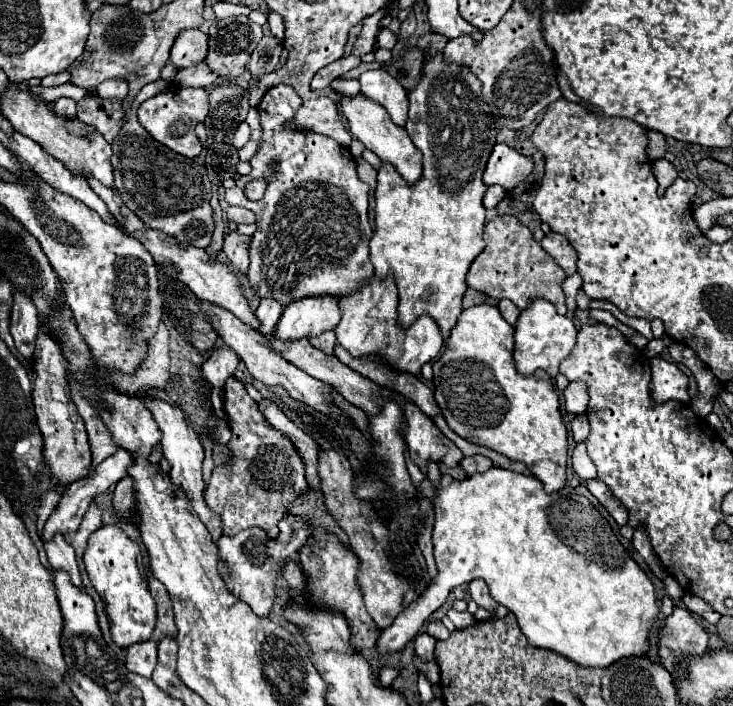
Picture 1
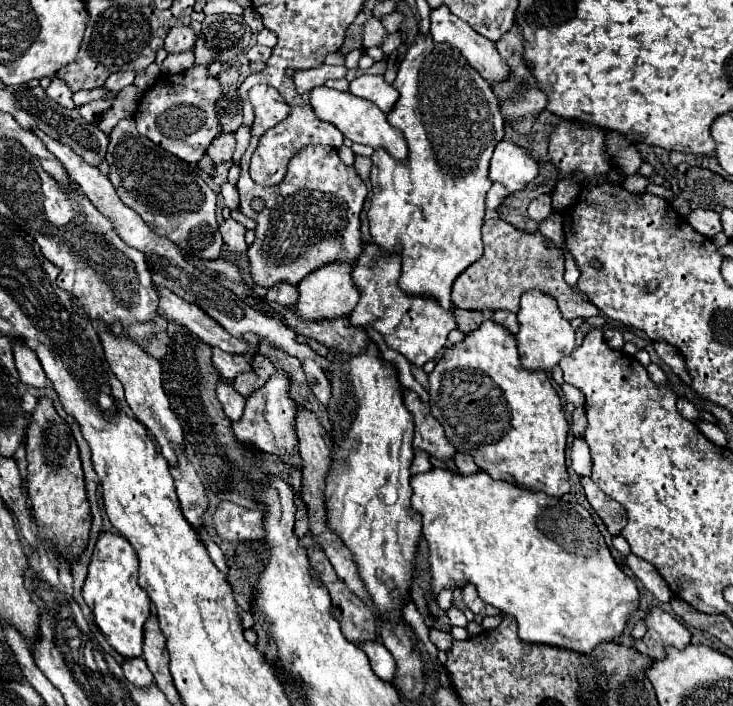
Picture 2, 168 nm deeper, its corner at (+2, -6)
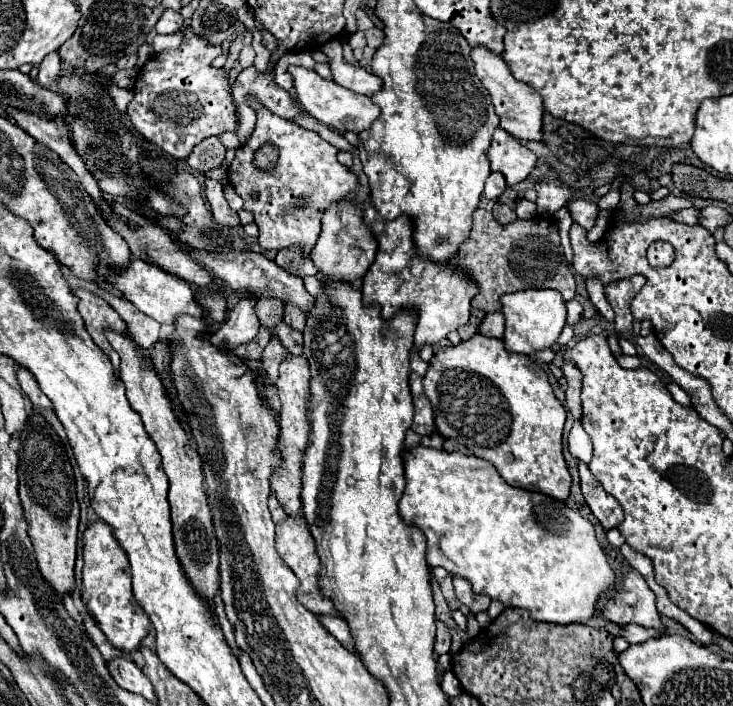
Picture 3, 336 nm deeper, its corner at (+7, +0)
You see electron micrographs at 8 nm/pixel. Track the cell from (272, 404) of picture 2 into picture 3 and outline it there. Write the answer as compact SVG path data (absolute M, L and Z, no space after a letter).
M272 336L270 342L268 342L268 346L264 348L264 354L262 354L262 366L264 366L270 382L276 382L276 378L278 378L278 366L280 366L280 362L282 362L282 358L286 354L288 354L288 350L282 346L282 342L276 336Z

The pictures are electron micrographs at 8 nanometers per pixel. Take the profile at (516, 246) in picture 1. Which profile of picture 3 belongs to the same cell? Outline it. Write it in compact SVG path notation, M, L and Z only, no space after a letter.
M478 208L472 216L470 236L466 242L462 242L458 254L452 258L452 264L468 270L468 274L474 276L480 292L474 296L472 306L484 312L498 312L502 294L526 288L558 290L564 302L576 296L576 282L564 258L558 226L552 218L516 218L512 224L502 226L492 218L490 212Z

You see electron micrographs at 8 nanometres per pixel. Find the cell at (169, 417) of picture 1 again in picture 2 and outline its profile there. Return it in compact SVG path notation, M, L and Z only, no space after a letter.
M99 324L99 338L103 342L103 348L105 348L105 356L107 356L107 362L111 366L111 370L115 372L115 376L119 378L119 382L123 384L125 388L125 400L127 404L131 406L131 410L135 412L137 420L141 424L145 424L145 428L149 428L149 432L155 436L155 440L159 442L161 446L161 452L163 456L169 460L171 466L177 464L177 452L175 452L175 446L183 448L183 428L175 416L175 412L171 410L171 404L169 404L169 398L163 390L163 384L161 384L161 370L159 370L159 362L149 356L147 352L143 352L135 342L127 340L127 338L117 338L113 336L105 324Z

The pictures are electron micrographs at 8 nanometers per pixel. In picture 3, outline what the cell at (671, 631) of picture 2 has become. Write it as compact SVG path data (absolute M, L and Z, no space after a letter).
M634 568L622 570L622 582L614 592L614 598L600 610L604 620L614 624L640 624L646 628L664 630L660 614L656 610L654 592L646 586L644 578Z

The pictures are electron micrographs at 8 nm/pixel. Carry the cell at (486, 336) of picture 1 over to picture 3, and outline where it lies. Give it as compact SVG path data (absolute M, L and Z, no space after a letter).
M474 334L470 340L460 342L458 346L438 350L430 360L422 384L426 396L432 402L436 428L444 438L454 438L462 446L470 448L478 458L492 462L510 486L534 490L556 500L568 498L572 478L562 453L566 410L554 396L546 372L542 366L532 362L530 356L508 352L504 342L498 338L484 338L482 334Z

